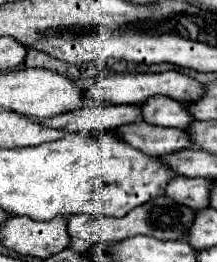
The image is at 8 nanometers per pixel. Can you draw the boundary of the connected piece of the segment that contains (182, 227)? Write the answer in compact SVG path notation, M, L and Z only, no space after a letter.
M157 196L157 200L149 200L149 204L141 204L141 208L133 208L133 212L127 212L123 218L95 218L95 216L85 216L85 214L73 214L67 218L67 232L71 238L85 240L89 246L121 242L137 234L153 236L157 240L183 240L191 226L193 216L195 216L195 210L185 208L169 200L167 196Z

